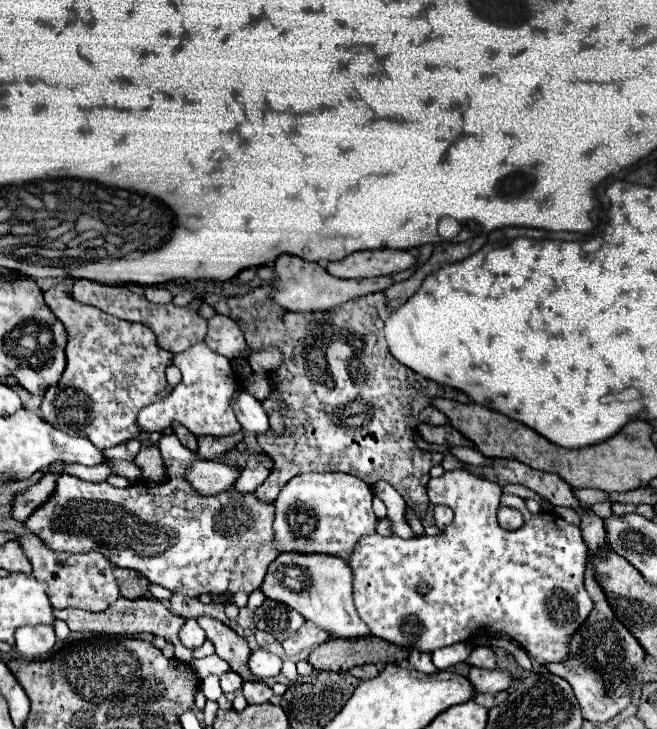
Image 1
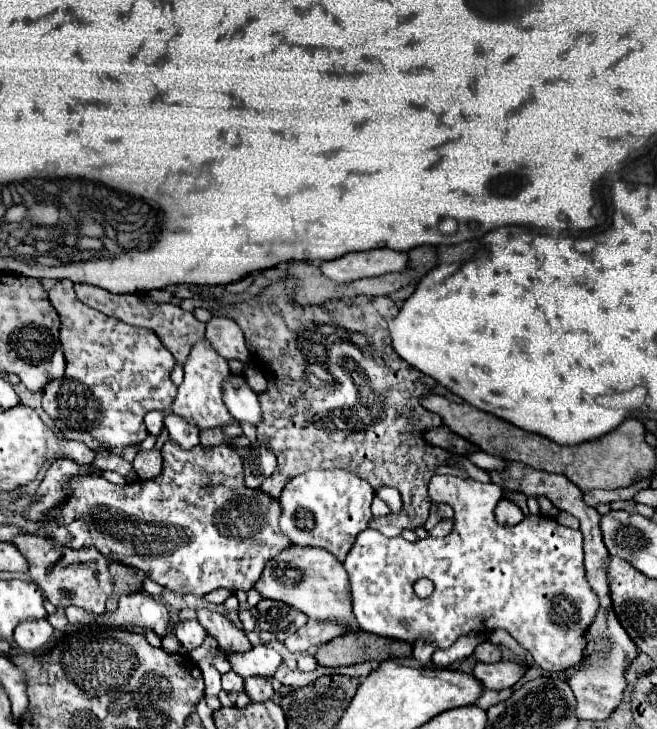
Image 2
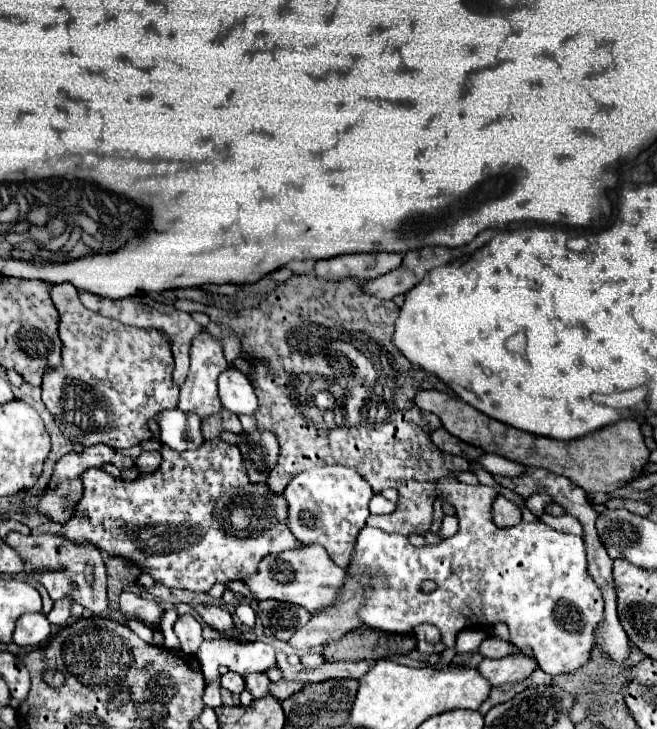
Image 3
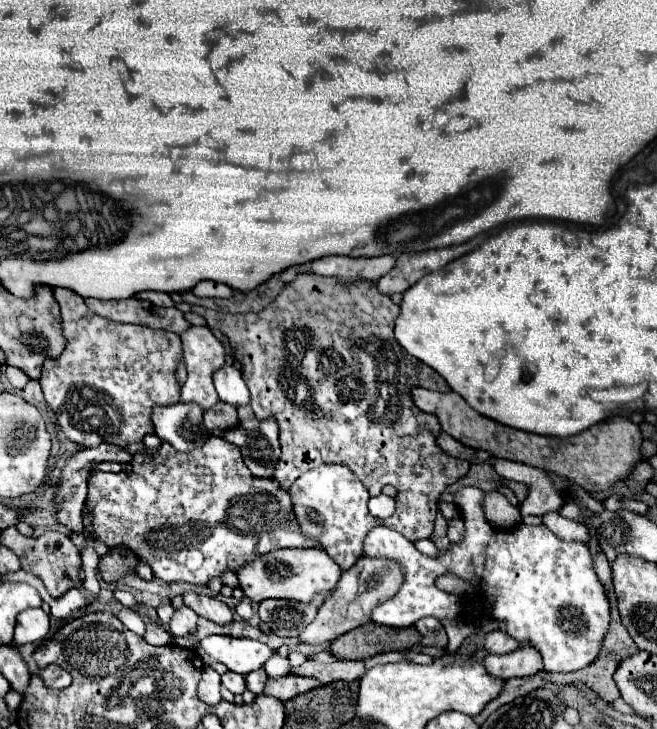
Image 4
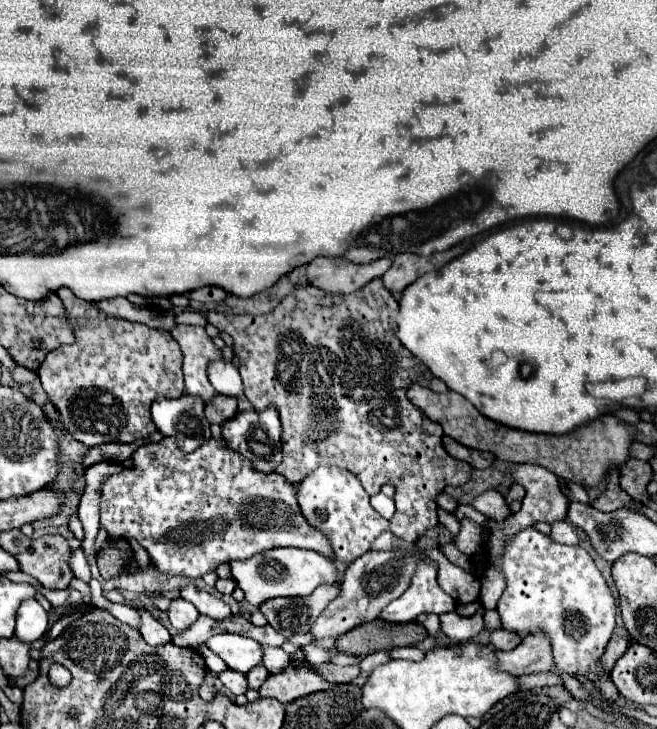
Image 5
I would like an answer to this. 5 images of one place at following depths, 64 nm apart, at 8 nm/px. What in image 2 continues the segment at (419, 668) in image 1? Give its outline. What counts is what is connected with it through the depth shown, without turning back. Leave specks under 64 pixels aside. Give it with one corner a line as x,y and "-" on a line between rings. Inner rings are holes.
418,640
418,642
414,644
414,652
412,652
412,656
414,656
416,662
420,662
422,668
430,668
430,670
432,670
432,668
436,668
434,662
432,662
432,654
434,654
434,650
436,650
436,646

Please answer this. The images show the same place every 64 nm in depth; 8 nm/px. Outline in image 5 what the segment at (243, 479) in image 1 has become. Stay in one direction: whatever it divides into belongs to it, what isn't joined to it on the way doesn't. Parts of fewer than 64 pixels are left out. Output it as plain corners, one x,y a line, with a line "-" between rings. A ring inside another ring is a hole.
270,406
264,412
238,412
238,416
234,416
232,420
228,420
228,424
222,424
222,438
228,446
236,448
250,464
252,468
256,468
258,472
270,474
276,470
276,466
282,460
282,448
280,448
280,420
278,420
278,412
274,406

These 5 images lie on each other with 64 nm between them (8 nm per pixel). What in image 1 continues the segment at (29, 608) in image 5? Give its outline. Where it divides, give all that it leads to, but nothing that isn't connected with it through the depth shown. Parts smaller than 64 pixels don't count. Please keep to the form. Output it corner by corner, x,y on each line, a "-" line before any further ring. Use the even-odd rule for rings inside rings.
38,624
38,626
24,626
16,630
16,644
14,652
28,660
46,660
52,656
56,646
54,628

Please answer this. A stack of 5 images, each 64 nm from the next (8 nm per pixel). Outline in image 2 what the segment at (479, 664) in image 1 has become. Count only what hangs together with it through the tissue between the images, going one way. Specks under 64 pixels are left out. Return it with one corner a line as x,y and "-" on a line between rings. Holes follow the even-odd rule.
482,642
476,652
474,652
474,658
478,662
484,662
484,664
496,664
500,662
500,646
494,646
490,642

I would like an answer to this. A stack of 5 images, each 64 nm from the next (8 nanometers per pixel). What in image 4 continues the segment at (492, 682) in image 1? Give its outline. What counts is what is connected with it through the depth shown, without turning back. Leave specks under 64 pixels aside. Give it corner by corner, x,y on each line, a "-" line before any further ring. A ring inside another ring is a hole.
522,646
506,656
488,654
484,658
484,666
492,678
502,682
510,678
526,678
544,670
542,658
540,654
536,654
536,648
532,646

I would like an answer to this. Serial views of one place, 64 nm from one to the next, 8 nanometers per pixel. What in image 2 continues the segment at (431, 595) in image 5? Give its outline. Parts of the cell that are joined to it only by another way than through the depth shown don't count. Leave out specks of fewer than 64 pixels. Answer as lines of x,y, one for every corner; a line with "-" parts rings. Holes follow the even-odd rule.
434,476
428,484
428,494
430,494
430,500
432,502
444,502
448,506
454,508
454,528
448,536
444,538
424,538
424,540
416,540
416,542
408,542
408,540
402,540
402,536
396,536
396,538
388,538
372,528
364,530
358,534
348,558
344,560
344,568
348,570
348,576
350,576
350,584
352,584
352,602
354,602
354,616
360,624
360,628
364,632
372,632
372,634
378,634
378,636
388,636
388,638
394,638
394,640
404,640
404,642
416,642
420,640
420,636
426,640
426,642
434,642
436,648
450,648
460,636
466,636
470,632
478,632
478,630
484,630
484,632
494,632
496,628
504,628
520,646
524,646
534,662
542,668
542,670
548,670
548,672
562,672
566,668
572,668
574,664
578,664
582,660
582,650
586,646
584,642
584,632
586,628
592,624
594,620
594,614
598,610
598,598
596,594
590,590
586,578
584,578
584,552
582,552
582,534
580,530
572,530
572,528
564,528
562,524
556,524
554,518
550,516
544,516
544,514
538,514
538,516
524,516
524,520
518,524
518,526
500,526
494,518
494,508
496,504
500,502
500,498
504,498
504,490
492,482
488,484
482,484
482,482
476,482
472,478
460,478
460,476
-
420,578
428,578
434,582
434,592
430,598
418,598
414,594
414,584
416,580

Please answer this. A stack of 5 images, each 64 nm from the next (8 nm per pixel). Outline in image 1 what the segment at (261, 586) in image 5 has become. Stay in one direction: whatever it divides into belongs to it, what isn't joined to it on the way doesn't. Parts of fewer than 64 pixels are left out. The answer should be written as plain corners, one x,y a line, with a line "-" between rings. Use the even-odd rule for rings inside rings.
286,552
280,554
268,568
268,574
262,584
262,592
276,600
284,602
296,612
300,612
306,620
324,628
330,638
346,638
358,640
360,636
372,636
368,626
360,620
354,600
352,600
352,568
346,560
326,554
296,554

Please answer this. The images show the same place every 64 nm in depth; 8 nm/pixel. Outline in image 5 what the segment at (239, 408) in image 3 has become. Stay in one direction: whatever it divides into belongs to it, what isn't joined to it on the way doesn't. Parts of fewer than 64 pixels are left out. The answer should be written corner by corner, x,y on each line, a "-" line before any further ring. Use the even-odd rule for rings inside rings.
226,360
212,362
208,366
208,378
218,394
238,398
238,400
244,396
242,378
238,374
238,368
232,362
226,362

